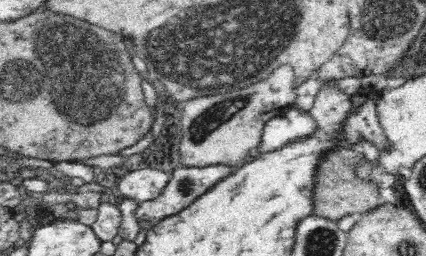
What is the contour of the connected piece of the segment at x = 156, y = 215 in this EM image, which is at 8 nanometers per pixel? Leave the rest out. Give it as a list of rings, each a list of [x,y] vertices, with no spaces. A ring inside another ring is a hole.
[[[177,168],[166,186],[164,192],[156,200],[136,202],[132,215],[137,220],[158,225],[166,218],[172,218],[182,212],[191,202],[202,196],[208,189],[213,188],[219,181],[230,173],[230,168]]]

